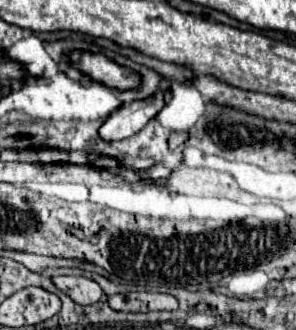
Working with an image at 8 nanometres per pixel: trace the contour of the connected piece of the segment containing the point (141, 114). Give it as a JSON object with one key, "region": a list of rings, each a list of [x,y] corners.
{"region":[[[157,92],[147,100],[133,100],[131,106],[115,110],[99,128],[99,138],[103,142],[115,142],[139,132],[159,110],[163,108],[163,96]]]}

